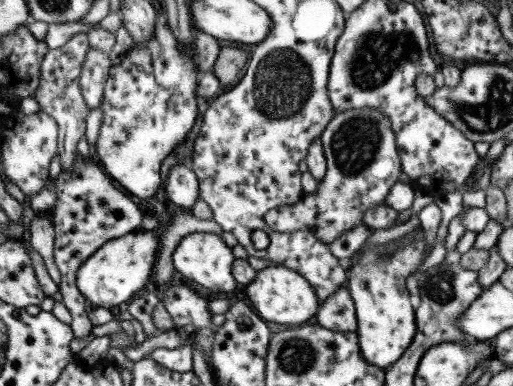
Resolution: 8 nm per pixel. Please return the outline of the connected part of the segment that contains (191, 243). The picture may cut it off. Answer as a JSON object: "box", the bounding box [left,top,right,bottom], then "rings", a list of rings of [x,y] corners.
{"box":[172,232,236,296],"rings":[[[192,232],[182,237],[178,246],[174,249],[172,255],[173,265],[177,272],[190,281],[218,293],[220,296],[226,296],[236,288],[236,279],[233,277],[232,263],[234,254],[232,247],[228,247],[222,237],[212,232]]]}

